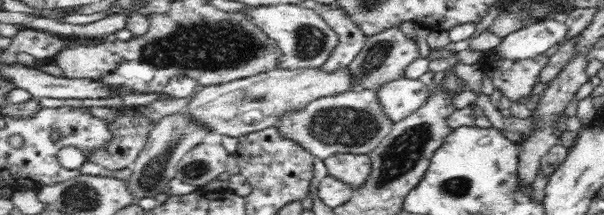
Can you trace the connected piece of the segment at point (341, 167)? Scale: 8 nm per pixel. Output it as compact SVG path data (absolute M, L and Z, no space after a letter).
M335 154L326 158L327 174L344 181L352 189L360 189L368 180L372 170L369 155Z

